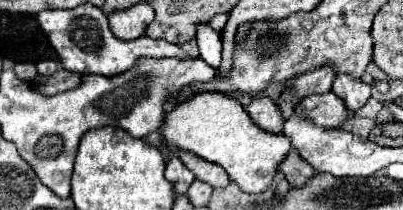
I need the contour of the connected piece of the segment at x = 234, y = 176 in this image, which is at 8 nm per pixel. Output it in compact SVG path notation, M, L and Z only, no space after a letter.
M200 92L192 100L172 108L166 112L160 132L170 150L188 150L226 168L230 180L246 194L264 192L280 170L284 156L292 150L288 136L264 132L254 124L244 106L224 92Z

